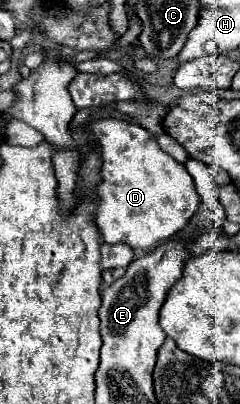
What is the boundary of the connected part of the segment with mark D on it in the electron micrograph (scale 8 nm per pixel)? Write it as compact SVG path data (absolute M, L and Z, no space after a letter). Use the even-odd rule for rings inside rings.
M102 119L90 125L90 133L94 135L94 143L102 149L102 183L98 185L98 211L96 223L100 227L102 239L106 243L126 243L134 249L154 249L158 243L174 237L182 231L192 215L198 211L200 197L196 193L194 181L184 165L172 161L158 145L156 139L140 125L126 123L120 119Z

